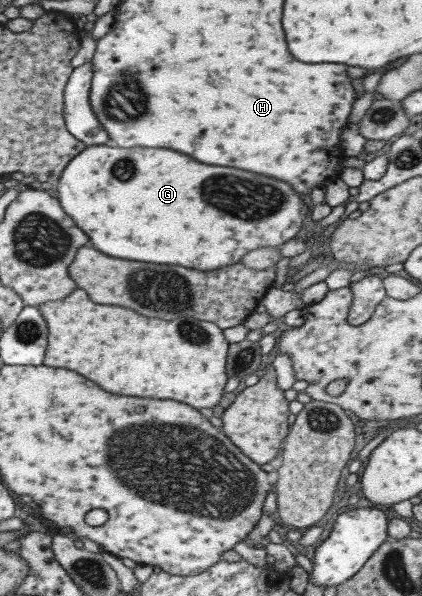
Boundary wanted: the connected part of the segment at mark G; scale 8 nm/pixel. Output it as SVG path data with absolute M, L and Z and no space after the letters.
M114 144L87 145L76 156L66 163L66 168L62 169L56 182L56 196L64 212L74 220L74 224L88 234L88 240L94 250L112 256L112 258L122 258L122 260L138 260L138 262L152 262L152 264L164 264L182 266L186 269L198 271L214 271L222 267L240 263L242 256L246 256L250 250L264 248L264 246L279 247L287 240L297 235L297 232L304 222L304 217L308 214L306 204L300 195L291 189L291 186L284 181L275 178L266 178L260 174L236 170L236 168L226 168L226 166L208 166L200 164L184 154L178 154L174 150L150 150L150 148L116 148Z

